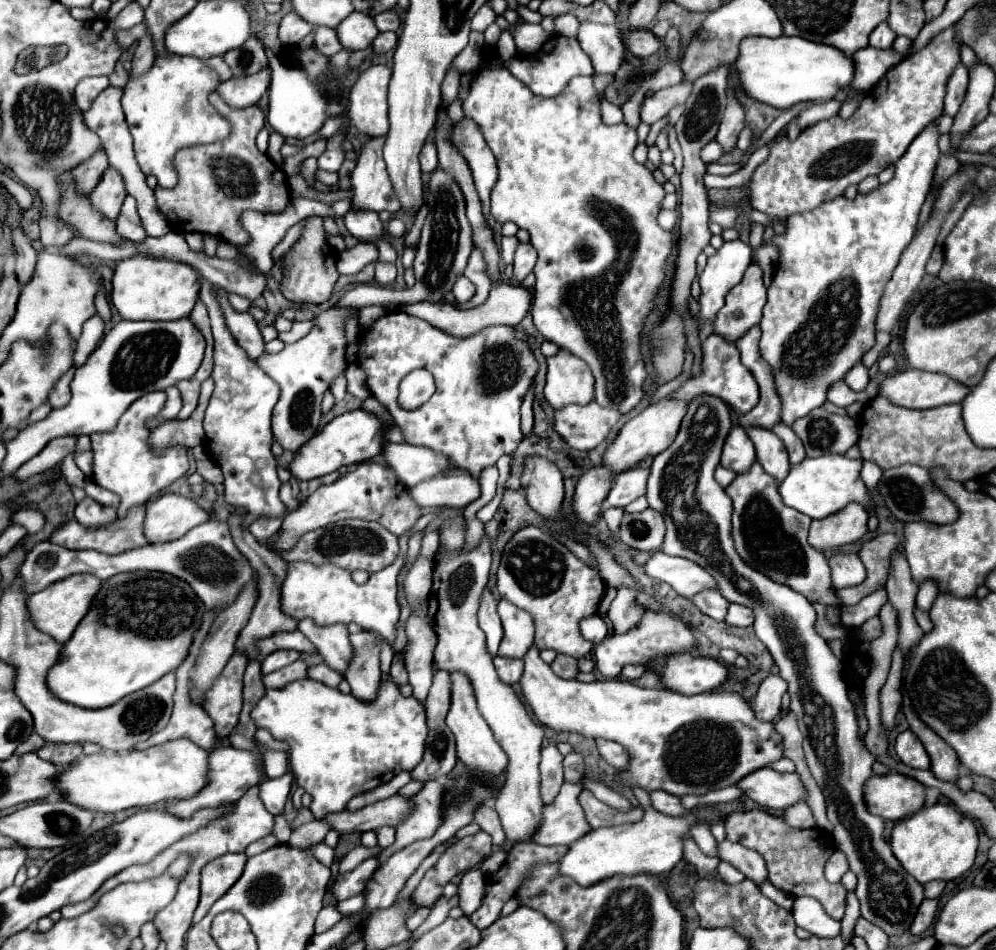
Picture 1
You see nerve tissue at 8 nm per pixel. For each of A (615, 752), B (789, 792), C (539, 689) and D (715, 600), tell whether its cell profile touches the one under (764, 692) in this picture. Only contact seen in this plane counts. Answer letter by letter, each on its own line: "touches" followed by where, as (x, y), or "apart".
A: apart
B: apart
C: touches (756, 716)
D: apart

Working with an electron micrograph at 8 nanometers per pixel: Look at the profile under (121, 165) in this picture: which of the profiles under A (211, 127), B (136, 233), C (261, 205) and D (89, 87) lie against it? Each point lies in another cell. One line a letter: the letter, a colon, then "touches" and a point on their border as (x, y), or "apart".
A: touches (130, 134)
B: touches (138, 214)
C: touches (160, 209)
D: touches (95, 97)

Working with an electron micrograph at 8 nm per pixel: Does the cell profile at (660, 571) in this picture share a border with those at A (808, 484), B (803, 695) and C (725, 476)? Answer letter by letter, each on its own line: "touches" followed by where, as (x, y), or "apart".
A: apart
B: touches (692, 561)
C: apart

